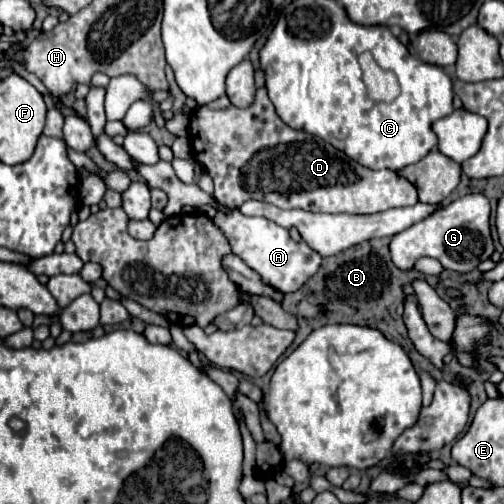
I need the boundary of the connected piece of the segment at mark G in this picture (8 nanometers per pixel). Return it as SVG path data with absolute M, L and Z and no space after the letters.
M467 194L449 206L437 210L429 218L413 224L411 228L395 234L389 242L391 260L399 270L413 270L415 262L423 256L437 258L445 270L467 274L473 272L479 262L491 258L495 252L489 230L491 206L483 194Z

